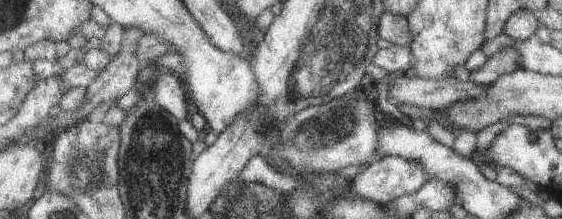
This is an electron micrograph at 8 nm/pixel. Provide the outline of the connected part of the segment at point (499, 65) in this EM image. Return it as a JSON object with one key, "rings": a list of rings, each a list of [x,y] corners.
{"rings":[[[506,46],[496,52],[494,57],[488,59],[484,66],[473,71],[471,79],[484,86],[491,86],[502,74],[524,69],[527,67],[524,65],[524,59],[522,59],[520,52]]]}

